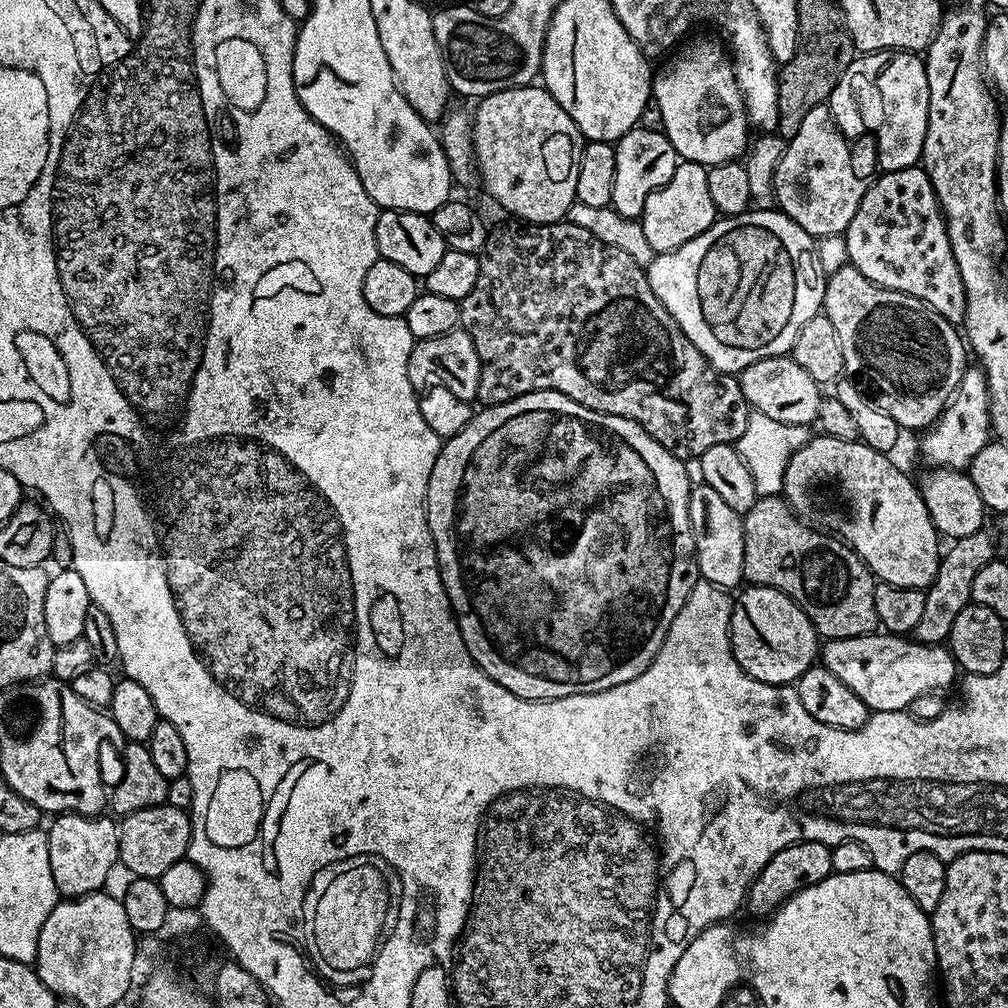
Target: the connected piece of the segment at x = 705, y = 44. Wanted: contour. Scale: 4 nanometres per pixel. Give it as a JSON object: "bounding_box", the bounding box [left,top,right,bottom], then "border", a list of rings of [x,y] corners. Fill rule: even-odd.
{"bounding_box":[652,39,750,166],"border":[[[719,39],[716,40],[696,40],[693,44],[685,43],[677,47],[663,61],[664,69],[657,71],[652,78],[652,99],[661,107],[663,133],[674,146],[677,157],[681,161],[689,160],[705,166],[740,160],[750,147],[750,125],[744,109],[744,99],[738,90],[736,72],[732,69],[725,45]]]}

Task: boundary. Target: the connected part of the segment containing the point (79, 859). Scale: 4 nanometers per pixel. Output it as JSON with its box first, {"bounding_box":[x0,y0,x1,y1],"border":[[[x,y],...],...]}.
{"bounding_box":[46,812,120,898],"border":[[[65,812],[57,815],[52,825],[46,828],[48,845],[50,846],[50,874],[54,874],[56,891],[61,897],[75,898],[88,896],[92,892],[101,891],[120,858],[120,834],[115,819],[107,820],[107,815],[79,816],[77,812]]]}

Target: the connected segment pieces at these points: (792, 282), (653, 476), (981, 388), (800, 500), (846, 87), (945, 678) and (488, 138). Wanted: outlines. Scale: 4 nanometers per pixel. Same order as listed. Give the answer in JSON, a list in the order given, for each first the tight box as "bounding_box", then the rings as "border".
[{"bounding_box":[646,208,826,374],"border":[[[756,208],[737,216],[717,219],[716,223],[711,224],[705,232],[698,234],[698,238],[690,238],[690,242],[678,246],[673,252],[661,252],[653,255],[652,260],[646,266],[646,271],[650,290],[654,290],[654,294],[662,302],[662,306],[672,315],[672,320],[678,322],[682,334],[686,334],[686,338],[690,338],[690,342],[694,346],[698,346],[700,353],[721,374],[739,374],[746,366],[750,366],[762,358],[791,353],[802,326],[806,326],[806,322],[810,322],[810,318],[821,315],[824,306],[826,275],[820,268],[817,241],[810,234],[806,234],[806,230],[802,230],[802,226],[798,226],[798,222],[791,220],[786,213],[772,208]]]},{"bounding_box":[424,390,698,700],"border":[[[554,390],[522,394],[510,402],[481,407],[473,415],[467,426],[458,430],[458,434],[447,437],[441,443],[440,453],[434,462],[434,470],[430,470],[428,493],[424,499],[424,509],[428,512],[428,529],[436,547],[436,561],[440,563],[440,577],[444,583],[448,601],[452,604],[452,613],[456,615],[456,624],[460,627],[462,642],[466,642],[466,650],[470,650],[470,658],[474,658],[476,665],[491,680],[498,682],[498,686],[506,686],[506,690],[510,690],[510,694],[518,694],[518,698],[557,700],[574,694],[590,694],[591,692],[610,690],[610,686],[622,686],[622,682],[630,682],[630,678],[638,678],[638,674],[642,674],[642,670],[646,670],[646,666],[658,654],[658,650],[670,630],[670,622],[674,622],[678,610],[682,610],[684,600],[698,582],[696,543],[692,537],[692,523],[690,522],[690,510],[688,509],[688,499],[690,498],[693,481],[688,480],[688,467],[689,465],[685,461],[679,460],[674,454],[670,454],[670,450],[662,447],[640,424],[621,416],[611,416],[605,412],[590,410],[586,406],[574,402],[574,398],[566,398],[566,394]]]},{"bounding_box":[920,366,992,469],"border":[[[978,366],[965,367],[958,382],[956,392],[948,402],[948,407],[936,417],[934,423],[923,433],[920,440],[920,452],[924,460],[933,469],[967,469],[974,454],[990,442],[992,423],[990,422],[990,394],[986,390],[984,372]]]},{"bounding_box":[782,434,942,590],"border":[[[823,434],[813,435],[802,450],[790,458],[782,496],[805,524],[843,540],[858,554],[860,561],[870,569],[877,581],[927,590],[934,582],[934,574],[938,574],[942,540],[926,510],[926,502],[920,497],[919,487],[892,459],[891,455],[874,450],[859,439],[843,440]]]},{"bounding_box":[826,50,930,172],"border":[[[885,50],[857,55],[842,74],[838,86],[834,86],[832,97],[826,101],[826,106],[832,111],[834,122],[845,136],[855,138],[864,136],[867,132],[876,135],[876,148],[880,151],[880,164],[884,172],[915,168],[921,163],[928,125],[930,86],[926,82],[926,66],[917,53]]]},{"bounding_box":[819,634,958,712],"border":[[[869,634],[824,640],[819,663],[848,686],[872,712],[902,712],[918,694],[940,692],[952,684],[958,665],[947,647],[919,644],[904,634]]]},{"bounding_box":[472,86,586,224],"border":[[[525,86],[523,88],[511,88],[501,92],[492,92],[479,101],[480,104],[472,116],[472,151],[476,154],[476,170],[479,183],[484,183],[484,188],[512,215],[517,221],[525,224],[558,224],[567,217],[570,206],[576,203],[576,187],[578,186],[578,162],[582,158],[582,150],[586,143],[583,136],[580,135],[578,126],[558,106],[558,102],[549,94],[548,89],[543,86]]]}]

